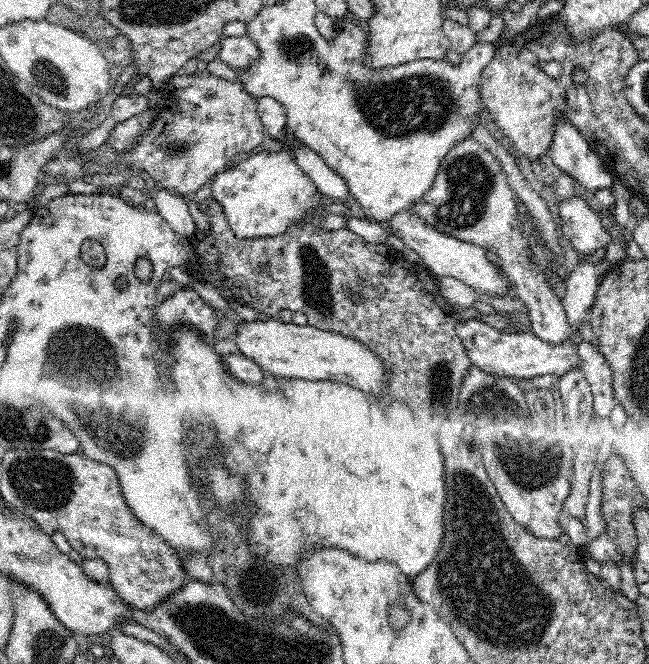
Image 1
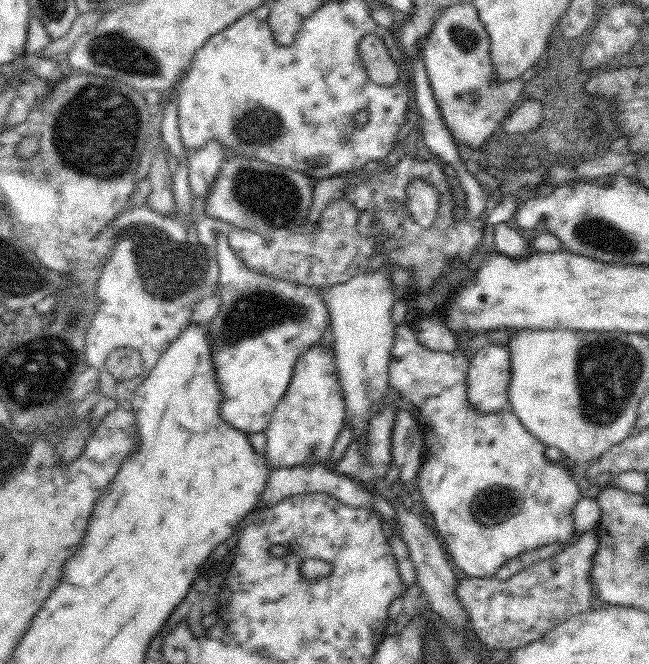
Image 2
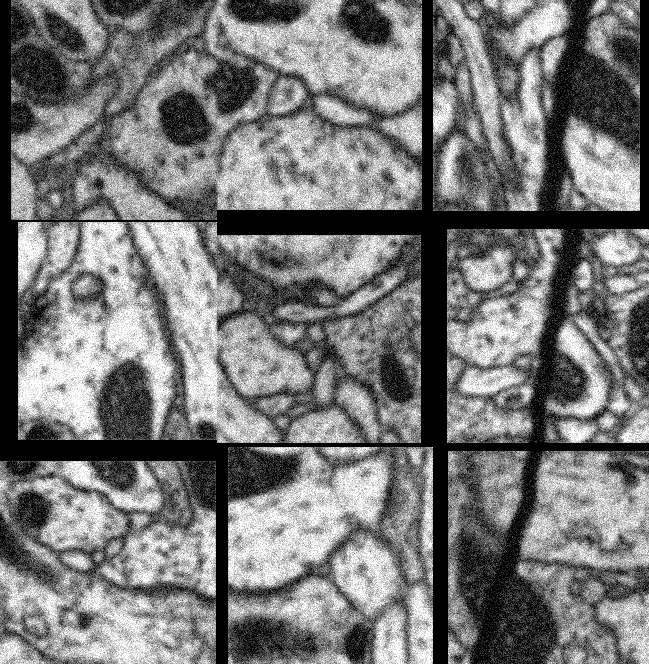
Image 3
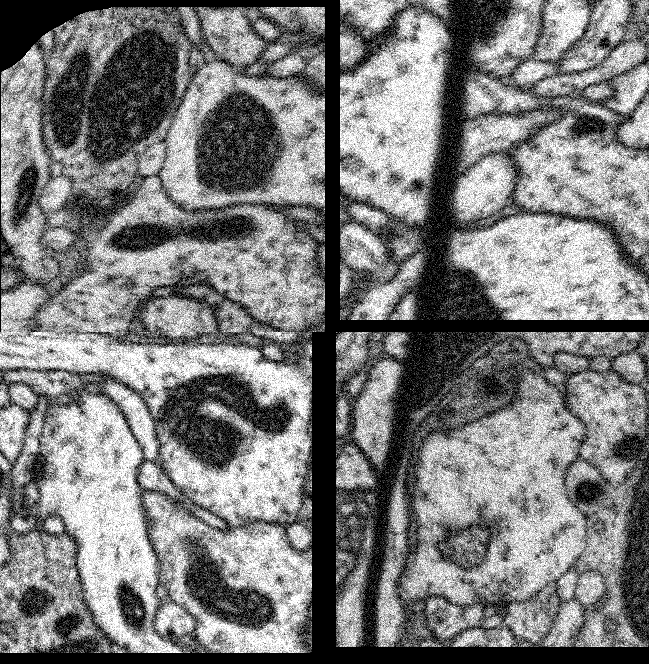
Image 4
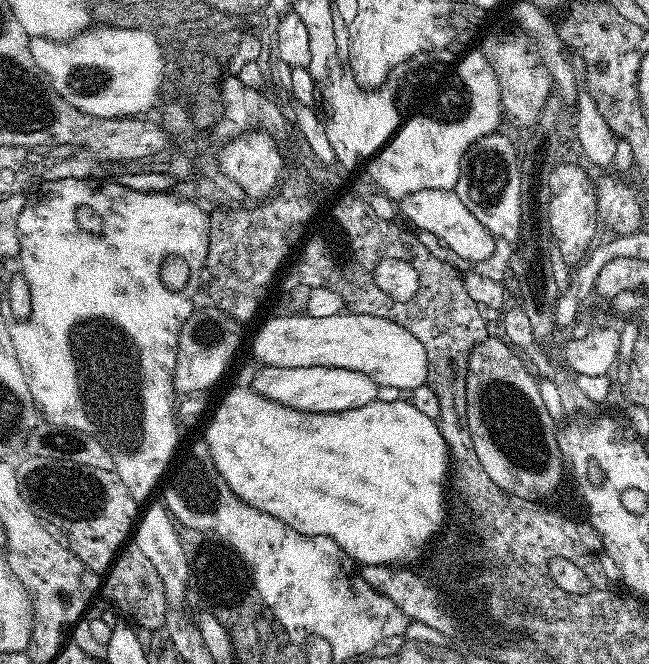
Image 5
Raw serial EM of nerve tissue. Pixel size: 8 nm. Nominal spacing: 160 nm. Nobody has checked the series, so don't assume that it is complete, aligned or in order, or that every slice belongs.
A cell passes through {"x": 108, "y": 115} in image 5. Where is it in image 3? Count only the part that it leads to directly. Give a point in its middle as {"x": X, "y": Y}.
{"x": 66, "y": 20}

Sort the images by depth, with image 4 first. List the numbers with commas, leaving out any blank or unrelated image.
4, 3, 1, 5, 2

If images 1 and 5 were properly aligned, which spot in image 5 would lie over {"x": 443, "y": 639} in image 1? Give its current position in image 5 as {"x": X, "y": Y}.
{"x": 399, "y": 613}

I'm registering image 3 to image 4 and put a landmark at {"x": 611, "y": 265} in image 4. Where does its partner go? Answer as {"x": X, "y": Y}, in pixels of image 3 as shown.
{"x": 195, "y": 614}

